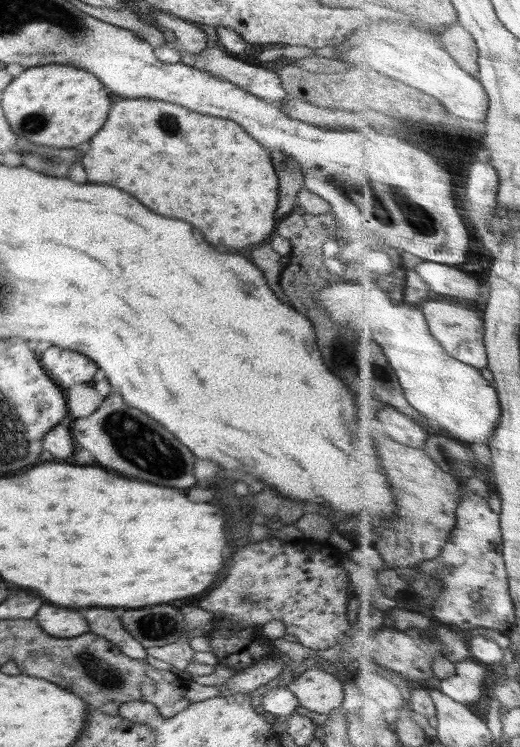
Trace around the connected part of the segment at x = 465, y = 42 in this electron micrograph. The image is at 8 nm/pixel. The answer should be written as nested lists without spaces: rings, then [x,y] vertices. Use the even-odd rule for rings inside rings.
[[[461,24],[442,30],[440,34],[445,49],[458,61],[458,64],[476,78],[481,78],[480,49],[474,35]]]

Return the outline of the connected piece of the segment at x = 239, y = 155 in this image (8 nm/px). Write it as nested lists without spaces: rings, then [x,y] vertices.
[[[120,100],[112,104],[106,124],[90,140],[90,150],[80,162],[86,168],[90,182],[122,188],[146,204],[146,208],[162,216],[194,224],[198,230],[202,230],[210,244],[224,244],[228,248],[242,250],[242,246],[254,246],[268,240],[274,232],[278,206],[278,178],[274,166],[268,152],[232,120],[202,116],[179,104],[163,100]]]

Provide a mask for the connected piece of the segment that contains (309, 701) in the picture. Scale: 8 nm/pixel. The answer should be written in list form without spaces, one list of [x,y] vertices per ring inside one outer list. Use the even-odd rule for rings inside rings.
[[[309,665],[300,670],[286,687],[297,696],[300,710],[313,716],[330,714],[341,707],[344,681],[332,673]]]

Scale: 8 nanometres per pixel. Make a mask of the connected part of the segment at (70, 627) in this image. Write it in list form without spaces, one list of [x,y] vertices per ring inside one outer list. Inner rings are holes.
[[[44,604],[35,620],[44,632],[56,638],[72,638],[89,632],[86,620],[72,610]]]

